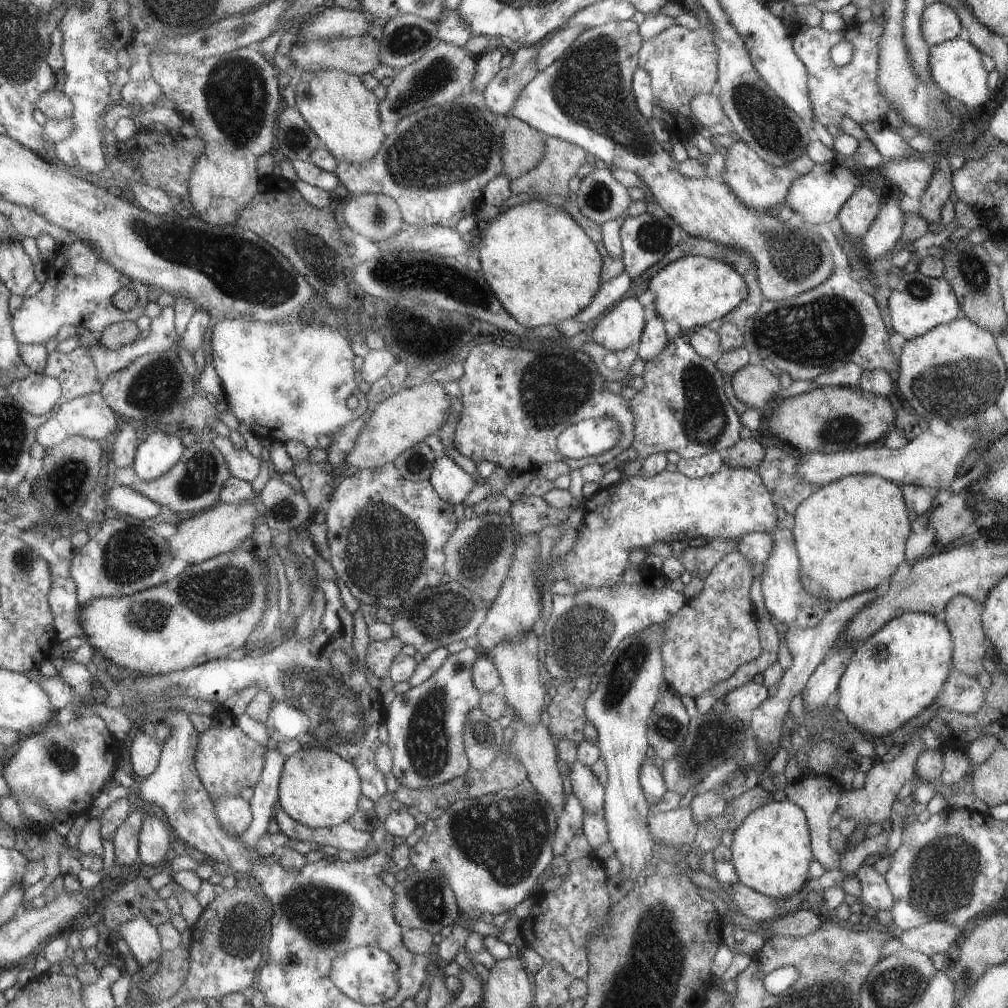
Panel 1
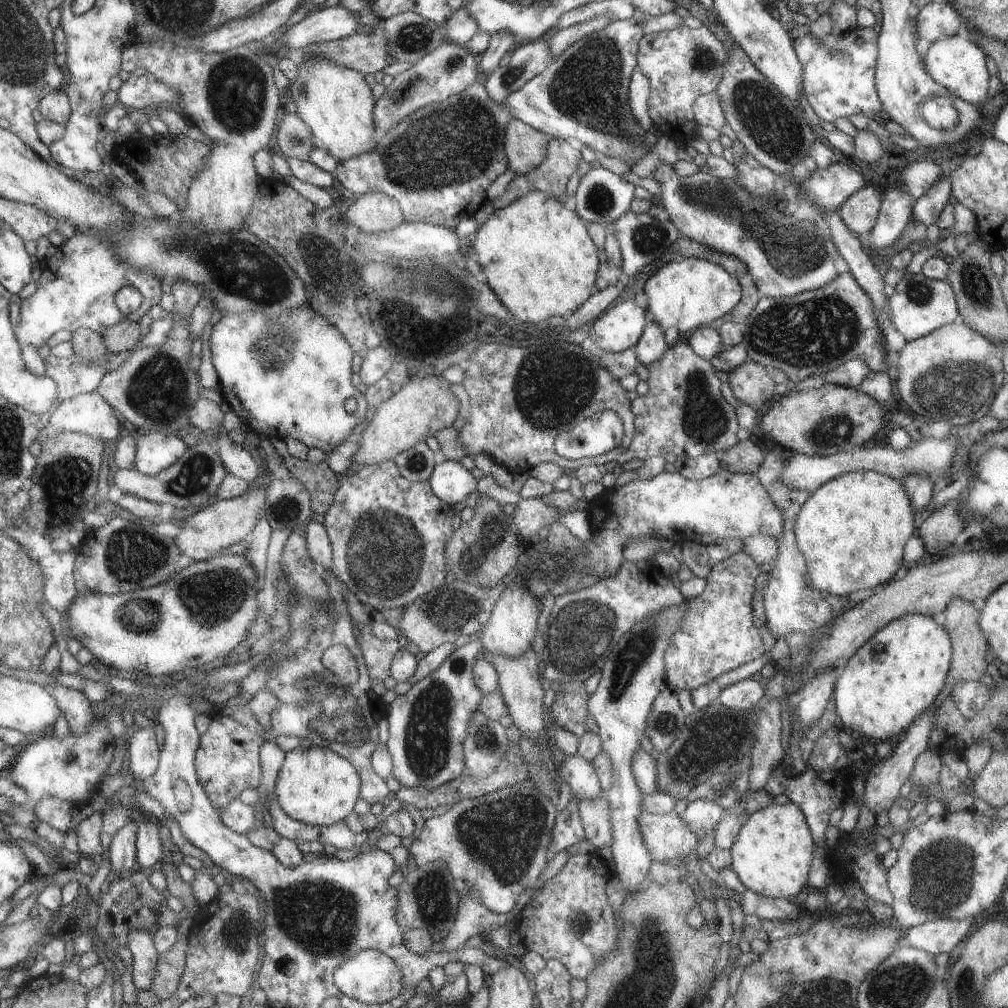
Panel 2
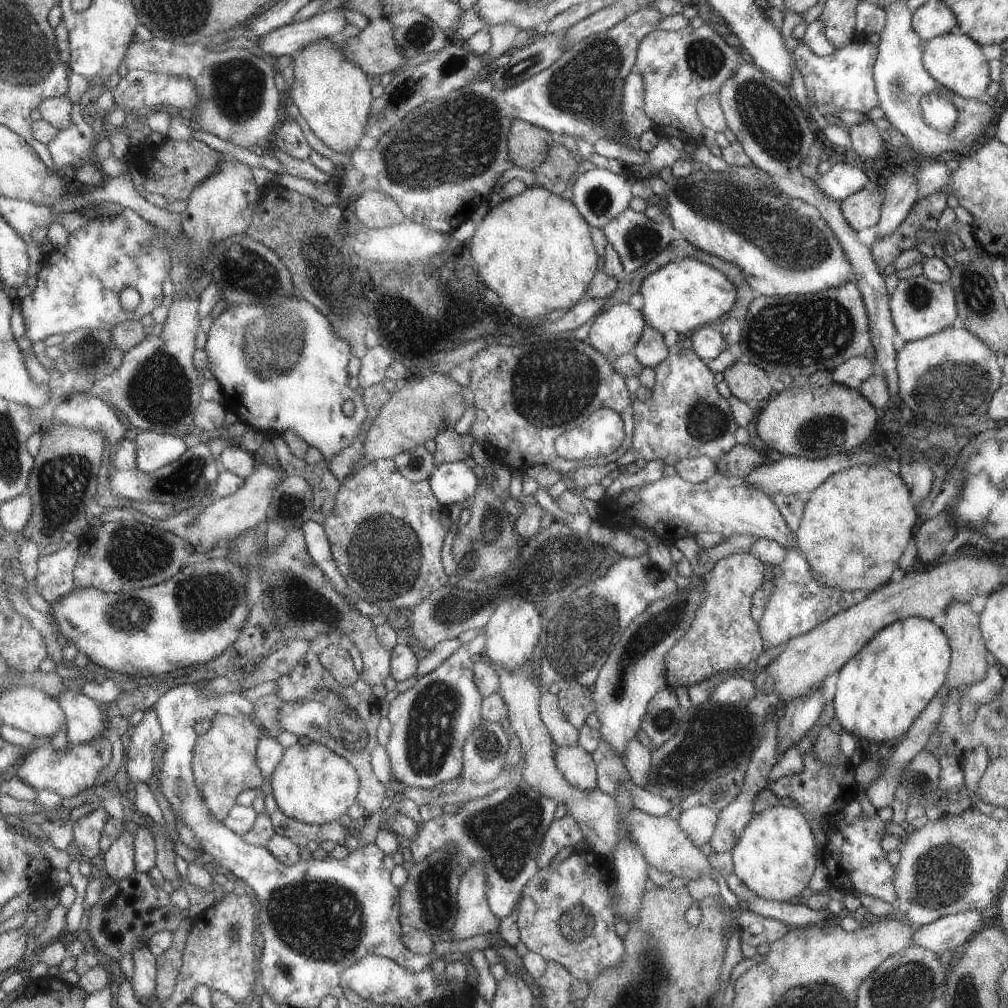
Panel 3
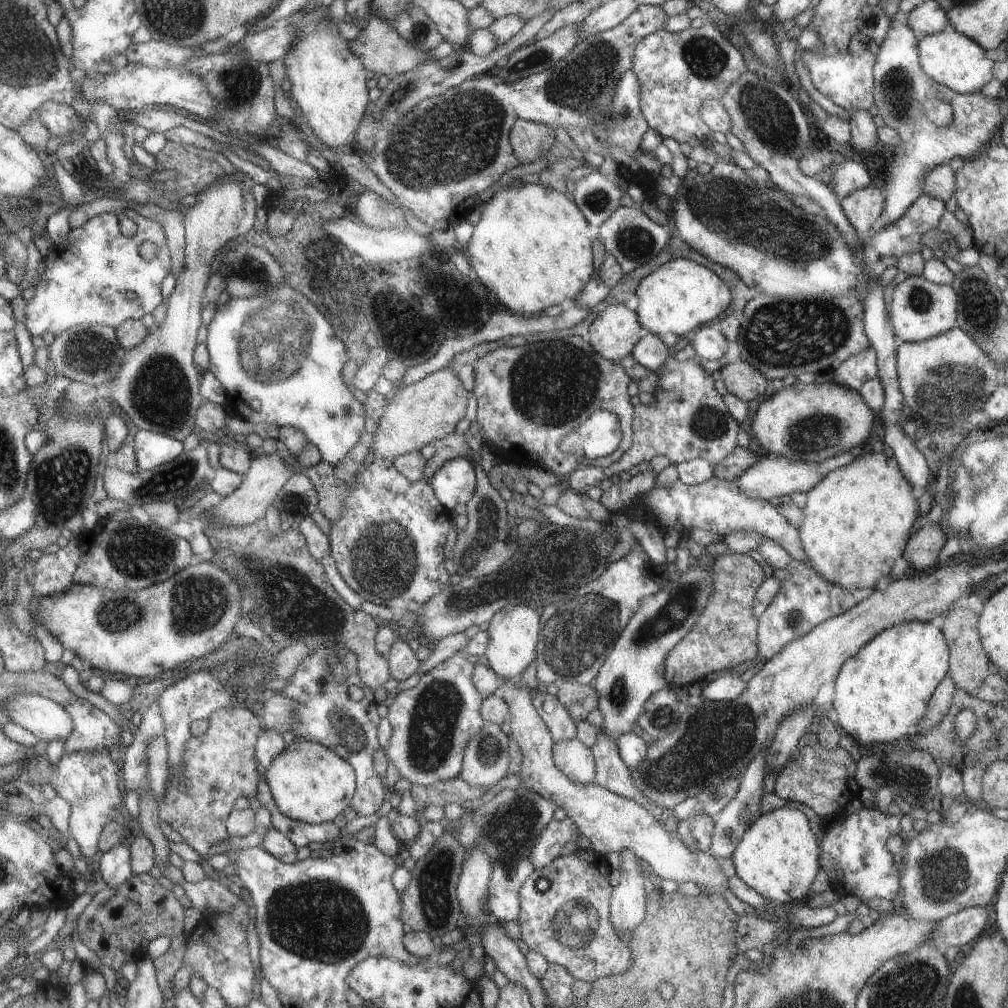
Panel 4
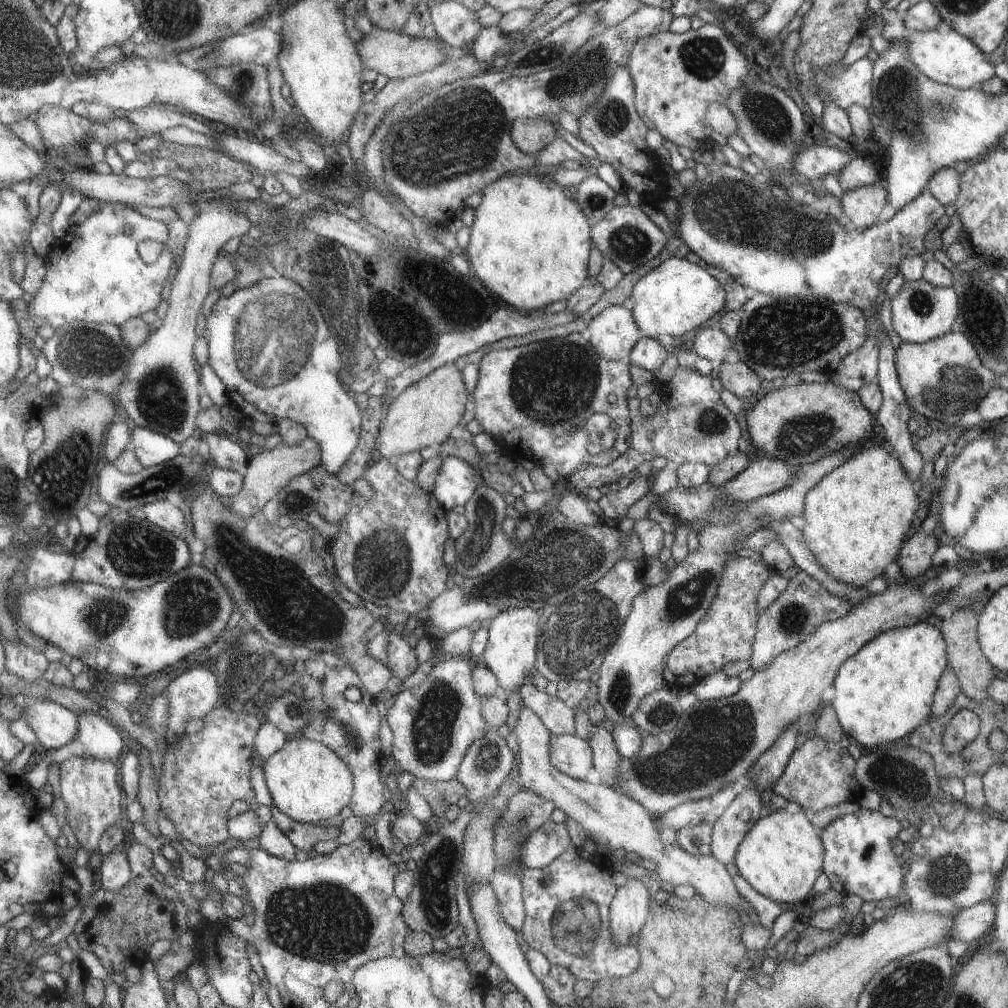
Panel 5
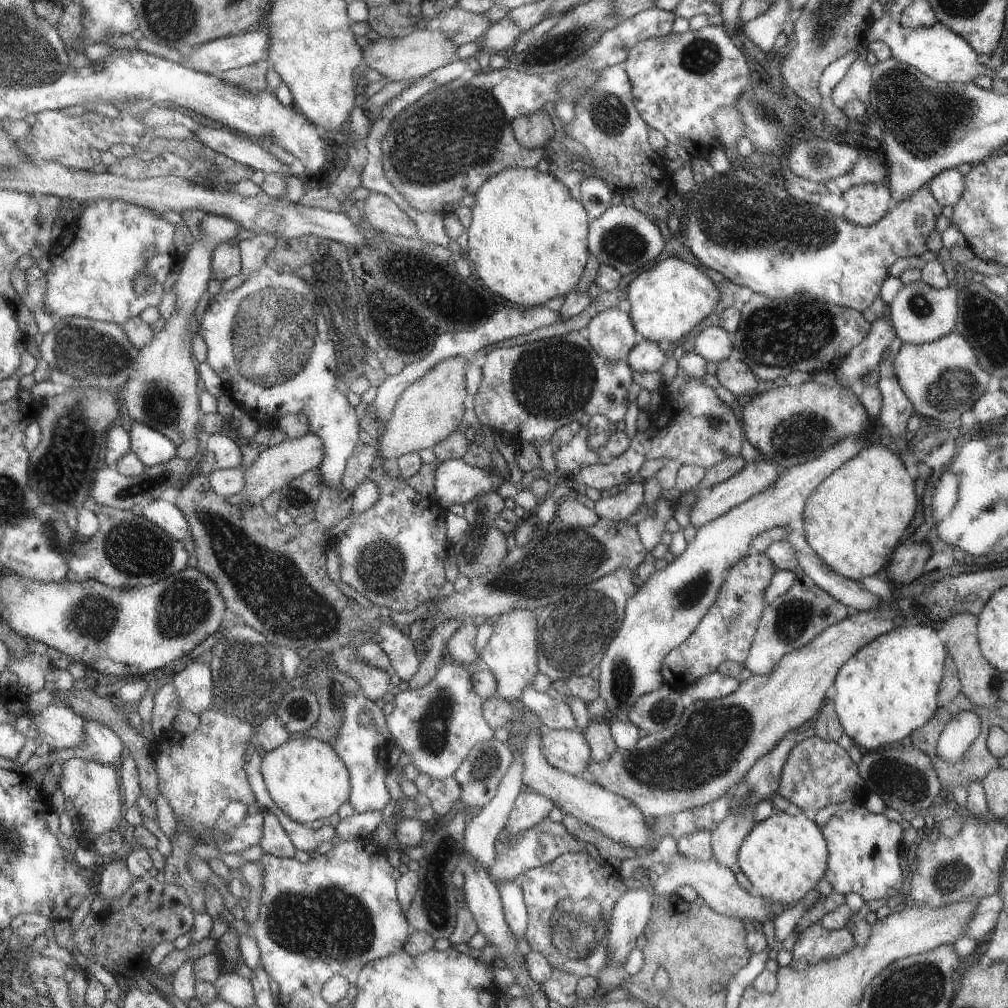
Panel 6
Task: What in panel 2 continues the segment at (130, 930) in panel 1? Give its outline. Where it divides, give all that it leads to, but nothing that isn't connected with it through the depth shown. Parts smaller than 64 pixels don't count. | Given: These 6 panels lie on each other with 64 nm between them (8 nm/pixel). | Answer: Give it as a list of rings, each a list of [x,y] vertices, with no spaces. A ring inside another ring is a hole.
[[[135,927],[129,933],[128,948],[134,957],[134,976],[137,990],[151,990],[161,958],[155,934],[146,928]]]

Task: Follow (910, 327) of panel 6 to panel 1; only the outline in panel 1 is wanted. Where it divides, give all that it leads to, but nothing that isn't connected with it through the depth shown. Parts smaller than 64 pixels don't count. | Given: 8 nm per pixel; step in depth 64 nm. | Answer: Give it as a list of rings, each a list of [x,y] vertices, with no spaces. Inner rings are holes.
[[[919,271],[904,273],[893,282],[888,298],[888,316],[894,330],[906,341],[924,335],[936,326],[953,322],[958,318],[959,303],[950,284],[943,278],[928,278]]]

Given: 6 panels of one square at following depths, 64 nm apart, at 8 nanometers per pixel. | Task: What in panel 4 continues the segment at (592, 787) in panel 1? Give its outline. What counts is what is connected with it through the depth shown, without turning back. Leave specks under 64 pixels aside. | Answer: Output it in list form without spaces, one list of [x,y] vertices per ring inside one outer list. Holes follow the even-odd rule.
[[[577,739],[554,743],[553,762],[568,780],[578,785],[593,783],[595,759]]]

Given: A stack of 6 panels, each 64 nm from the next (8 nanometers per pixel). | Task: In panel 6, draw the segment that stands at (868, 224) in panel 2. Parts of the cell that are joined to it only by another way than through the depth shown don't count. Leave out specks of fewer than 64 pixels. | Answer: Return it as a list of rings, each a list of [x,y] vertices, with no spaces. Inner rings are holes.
[[[886,183],[855,185],[843,192],[846,201],[844,219],[855,226],[868,227],[878,223],[891,202]]]

